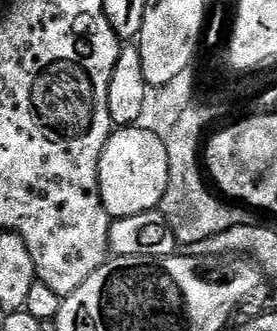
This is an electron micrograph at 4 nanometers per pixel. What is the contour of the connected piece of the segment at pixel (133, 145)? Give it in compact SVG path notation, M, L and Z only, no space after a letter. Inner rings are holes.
M139 125L113 130L100 158L100 196L109 215L121 219L157 210L164 200L169 173L166 145L159 134Z

